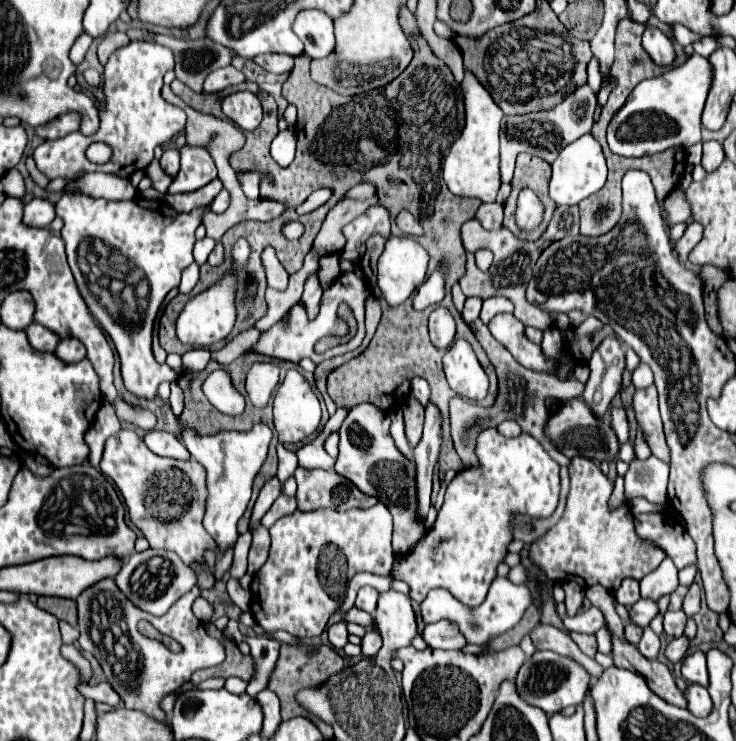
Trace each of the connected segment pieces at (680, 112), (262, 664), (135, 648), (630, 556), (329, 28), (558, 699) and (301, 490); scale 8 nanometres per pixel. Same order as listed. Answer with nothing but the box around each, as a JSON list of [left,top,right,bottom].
[[607,54,711,156],[245,636,281,698],[77,578,225,722],[531,456,667,592],[293,10,335,58],[517,652,591,714],[295,468,377,510]]

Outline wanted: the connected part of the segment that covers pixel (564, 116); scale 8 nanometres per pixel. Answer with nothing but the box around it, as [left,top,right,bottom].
[501,84,597,162]

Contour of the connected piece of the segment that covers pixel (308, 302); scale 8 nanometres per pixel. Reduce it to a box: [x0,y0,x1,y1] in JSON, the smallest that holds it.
[303,272,323,318]

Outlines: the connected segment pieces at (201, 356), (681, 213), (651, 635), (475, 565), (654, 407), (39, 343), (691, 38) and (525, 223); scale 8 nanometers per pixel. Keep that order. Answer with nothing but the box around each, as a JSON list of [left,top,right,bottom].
[[183,348,211,372],[665,188,691,226],[637,626,661,660],[391,428,559,606],[633,386,671,462],[27,322,59,352],[673,24,703,46],[517,188,543,230]]

